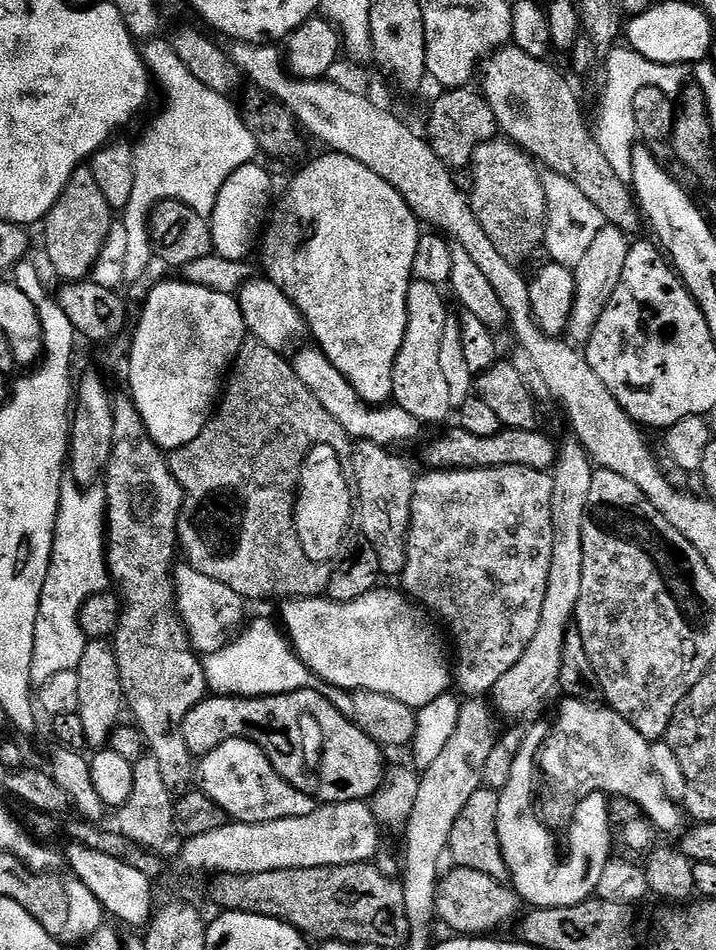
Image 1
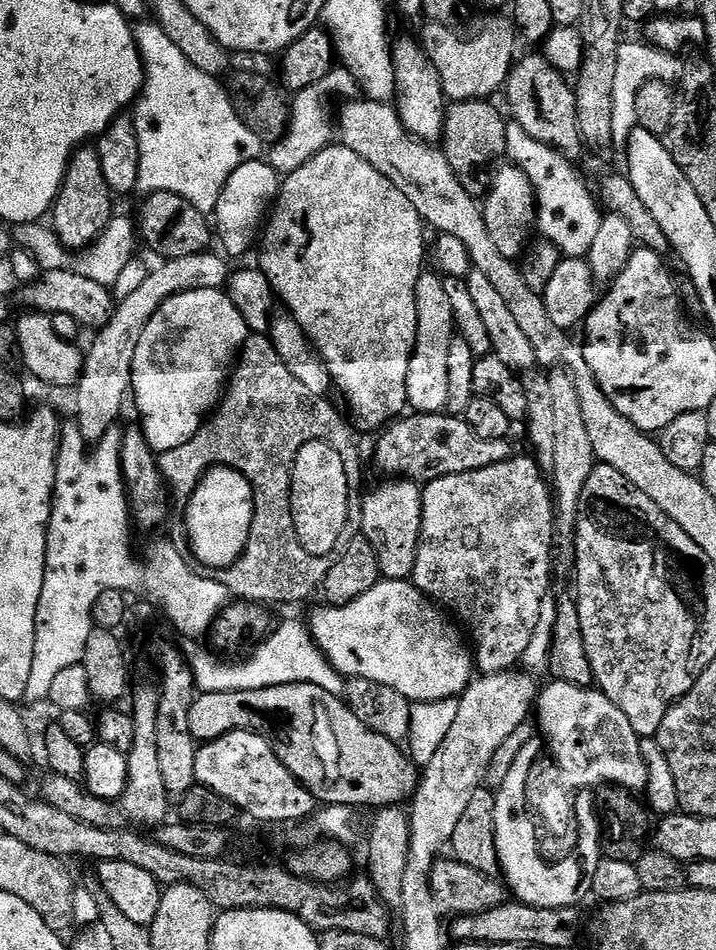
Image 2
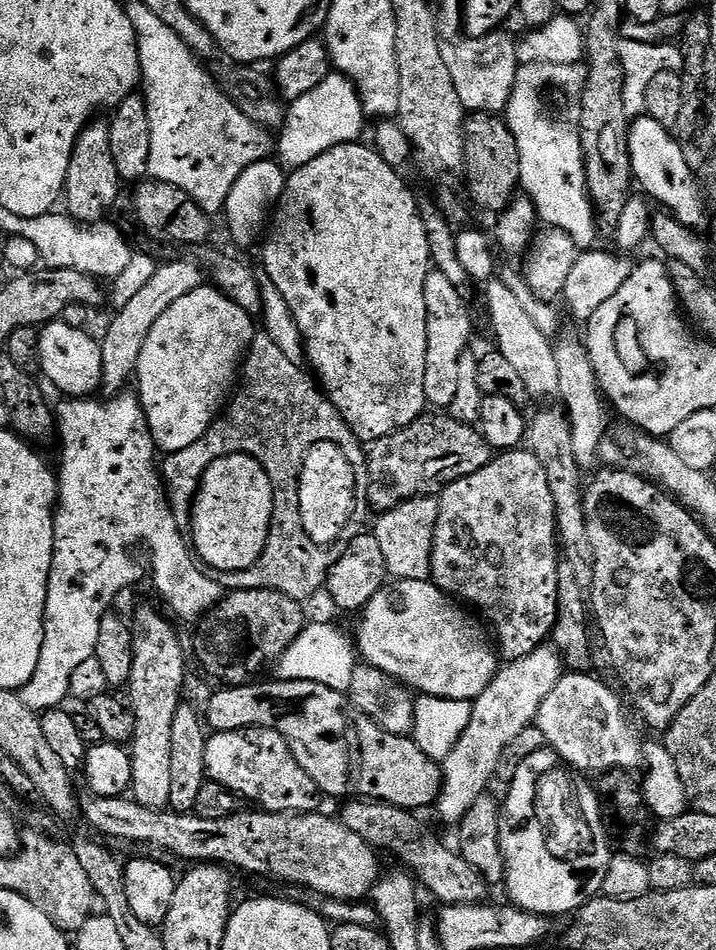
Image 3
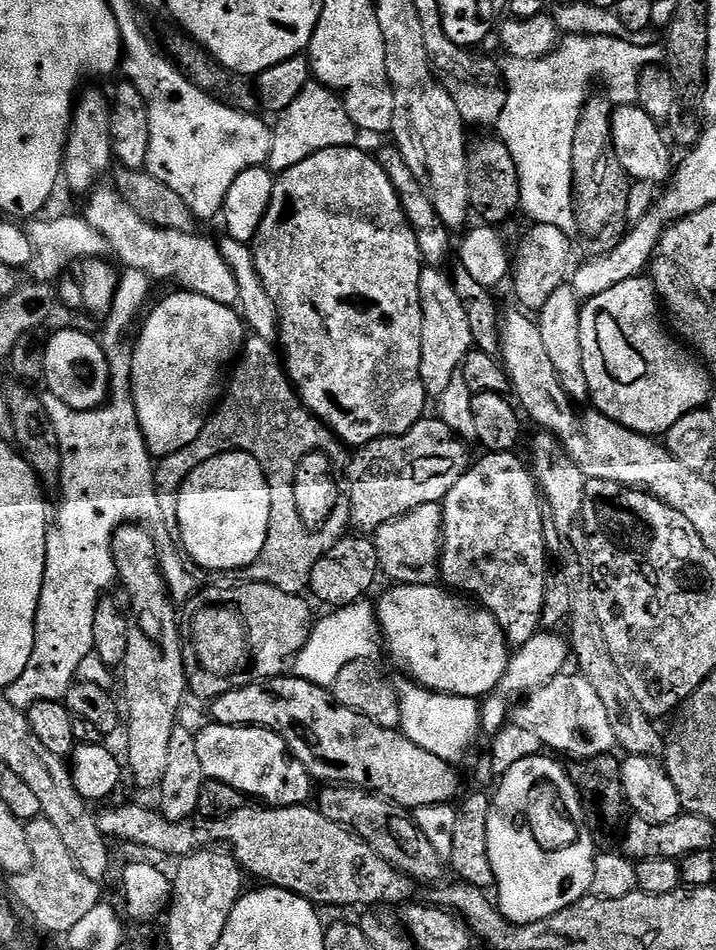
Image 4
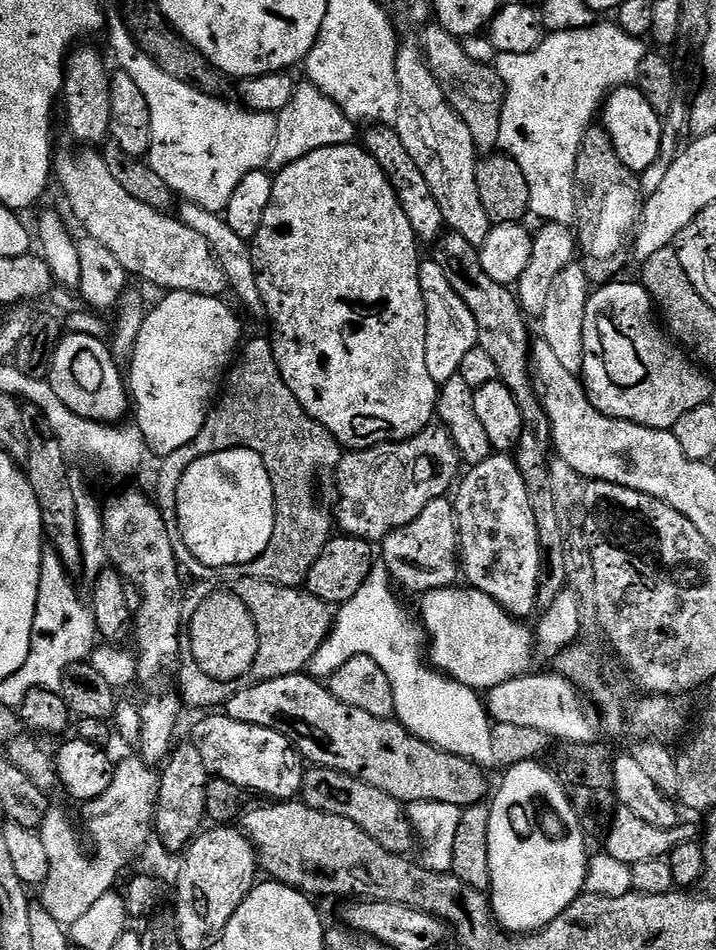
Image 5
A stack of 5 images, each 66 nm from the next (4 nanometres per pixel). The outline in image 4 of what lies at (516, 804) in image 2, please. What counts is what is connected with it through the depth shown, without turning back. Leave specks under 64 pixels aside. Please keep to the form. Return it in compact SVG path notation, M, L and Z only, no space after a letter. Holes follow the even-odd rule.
M536 757L526 758L510 767L507 772L499 777L500 789L494 793L489 810L486 834L489 838L489 860L493 866L495 876L494 896L498 907L513 924L533 924L542 918L550 918L566 906L581 900L589 895L584 888L571 890L554 890L550 886L550 870L552 861L544 856L539 856L532 845L532 836L524 828L524 792L528 792L532 781L532 771L536 768Z

